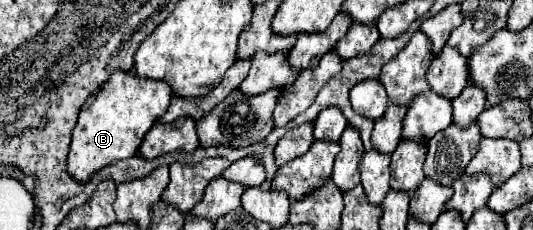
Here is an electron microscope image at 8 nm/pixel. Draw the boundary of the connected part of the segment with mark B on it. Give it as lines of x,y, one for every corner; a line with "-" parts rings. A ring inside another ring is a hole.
116,72
108,78
108,82
104,82
104,86
92,94
80,108
78,114
78,122
72,130
72,144
70,144
70,154
68,154
68,174
80,182
86,184
100,168
114,164
116,160
126,160
130,156
134,156
138,152
138,146
142,144
144,134
152,128
152,124
166,112
168,104
170,104
172,92
168,88
168,84
160,82
160,80
150,80
150,78
140,78
132,72

